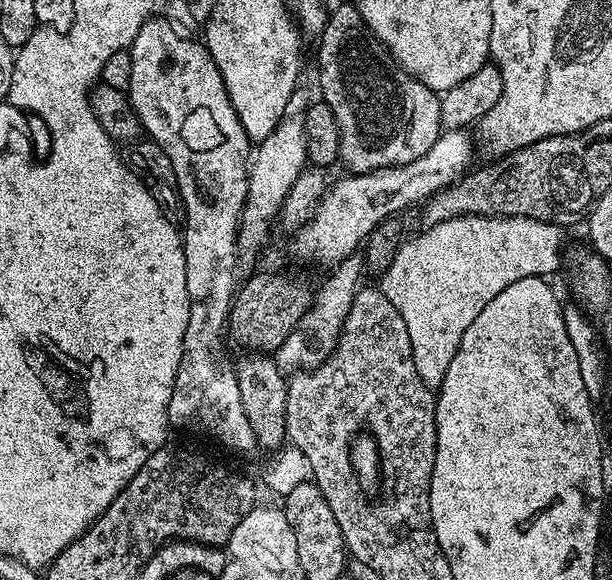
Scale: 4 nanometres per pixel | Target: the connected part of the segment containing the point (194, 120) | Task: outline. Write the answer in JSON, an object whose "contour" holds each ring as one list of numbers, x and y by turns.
{"contour":[[154,18,141,27,133,47,128,51,133,63,131,82,127,89,128,105,138,116,148,139,155,141,167,154,167,158,171,158,181,203,185,205,183,243,187,266,189,317,187,330,183,334,179,370,171,390,169,423,174,429,177,427,185,432,198,432,201,436,210,436,215,443,222,444,233,452,254,451,257,448,257,439,251,430,251,422,247,422,243,398,239,398,237,373,234,367,225,361,229,311,235,295,233,275,236,274,237,268,239,269,237,225,241,222,241,212,245,208,249,189,251,141,235,114,235,106,231,106,231,98,227,98,223,78,204,43,180,36,168,20]]}

